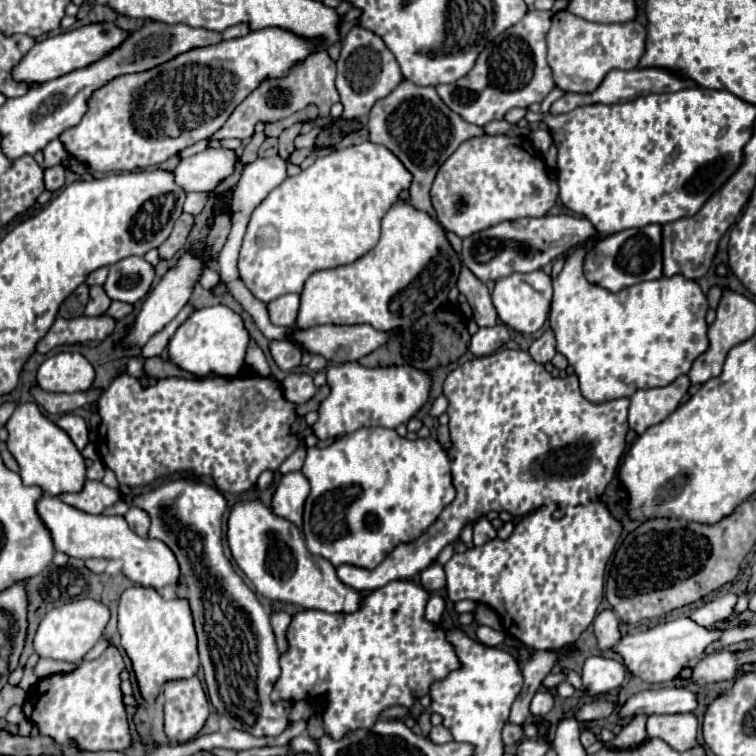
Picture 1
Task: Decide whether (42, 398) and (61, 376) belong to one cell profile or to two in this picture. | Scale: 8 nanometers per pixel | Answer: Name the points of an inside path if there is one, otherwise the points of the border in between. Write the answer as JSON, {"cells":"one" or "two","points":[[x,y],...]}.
{"cells":"two","points":[[36,387],[41,388],[41,390],[45,390],[45,392],[52,393],[82,392],[83,390],[88,390],[92,387]]}

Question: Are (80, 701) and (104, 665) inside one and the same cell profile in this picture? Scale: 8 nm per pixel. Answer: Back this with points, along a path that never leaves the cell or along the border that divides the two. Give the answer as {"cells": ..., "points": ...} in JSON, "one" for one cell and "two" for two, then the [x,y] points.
{"cells":"one","points":[[94,687]]}

